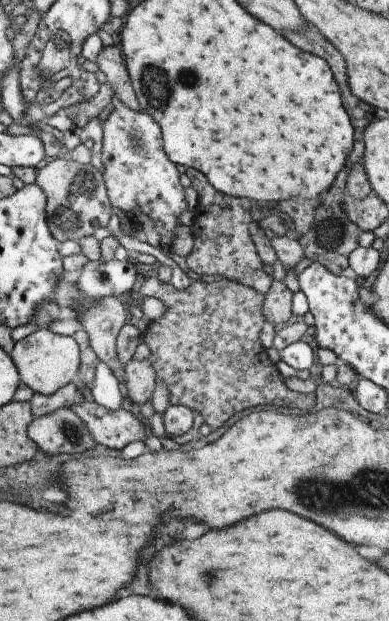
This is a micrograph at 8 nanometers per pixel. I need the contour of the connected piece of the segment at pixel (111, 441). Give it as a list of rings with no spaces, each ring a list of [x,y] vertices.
[[[84,399],[70,404],[69,408],[82,421],[88,435],[100,445],[120,450],[132,441],[143,441],[145,438],[142,423],[130,409],[106,409],[94,400]]]

